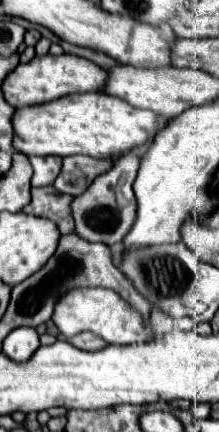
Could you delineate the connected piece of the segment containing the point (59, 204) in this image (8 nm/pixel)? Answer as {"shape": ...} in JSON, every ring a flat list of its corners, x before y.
{"shape":[[54,186,32,188,32,200,28,206,24,206,22,212,48,218,58,226,60,234,70,234,70,232,74,232,70,202,72,202,72,196,56,192]]}

